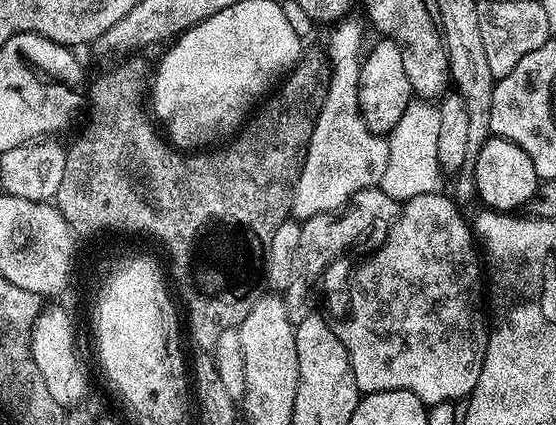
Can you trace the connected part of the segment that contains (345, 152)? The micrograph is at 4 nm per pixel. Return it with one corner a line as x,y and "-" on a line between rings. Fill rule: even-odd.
351,20
338,22
327,41
328,51
325,53
331,63
331,83
327,88
325,103
317,115
313,139
309,143
309,151
291,200
291,217
300,223
318,213
340,209
357,191
376,188
381,175
385,175
385,163
389,163
387,137
369,131
359,110
363,29

